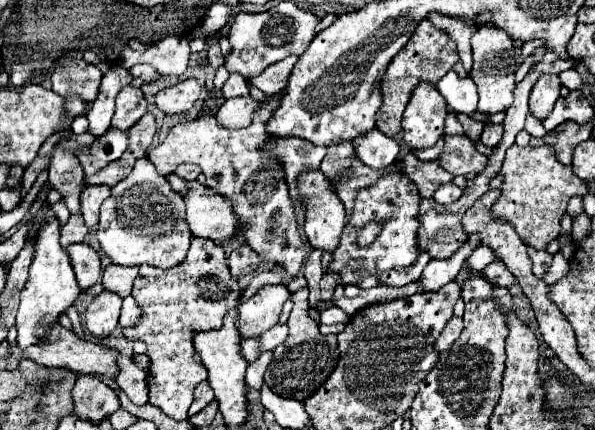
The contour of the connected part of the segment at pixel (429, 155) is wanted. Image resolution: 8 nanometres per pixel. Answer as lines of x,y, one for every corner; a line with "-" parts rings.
441,137
434,145
434,147
422,151
416,151
414,152
414,154
416,155
416,157
418,157
418,159
422,161
432,161
438,158
439,154
443,150
443,147
444,147
444,139
443,137

